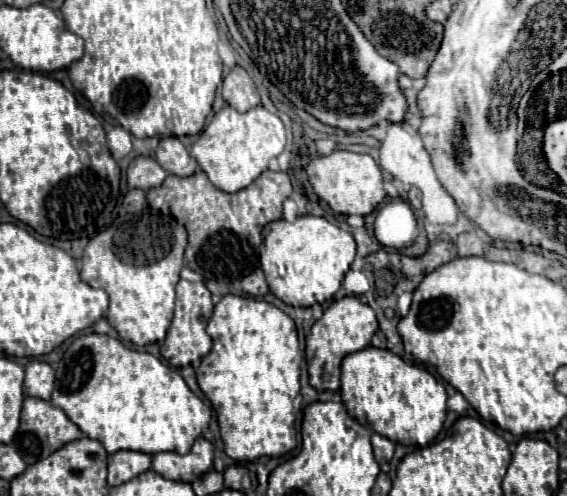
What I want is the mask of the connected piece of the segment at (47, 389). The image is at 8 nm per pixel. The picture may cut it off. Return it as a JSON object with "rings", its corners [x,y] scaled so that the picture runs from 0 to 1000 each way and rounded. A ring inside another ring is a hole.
{"rings":[[[51,730],[44,738],[44,770],[41,770],[41,790],[44,798],[86,806],[93,790],[93,742],[83,730]]]}

